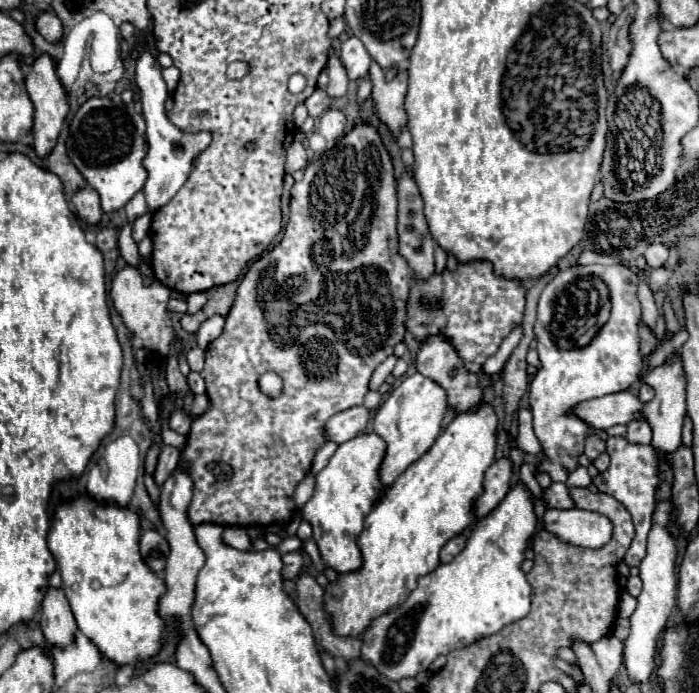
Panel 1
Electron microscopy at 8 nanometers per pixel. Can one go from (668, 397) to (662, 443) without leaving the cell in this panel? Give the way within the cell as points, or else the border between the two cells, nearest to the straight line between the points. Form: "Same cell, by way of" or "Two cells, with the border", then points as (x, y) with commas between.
Same cell, by way of (668, 420)

